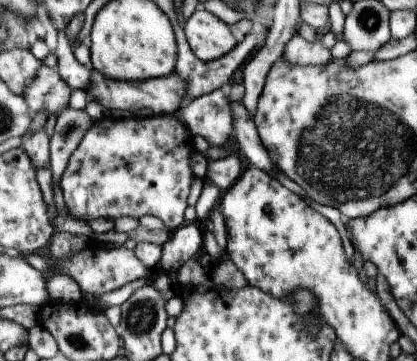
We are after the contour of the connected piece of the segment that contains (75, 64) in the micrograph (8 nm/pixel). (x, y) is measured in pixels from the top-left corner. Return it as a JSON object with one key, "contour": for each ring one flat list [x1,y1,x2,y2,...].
{"contour":[[57,31,57,45,53,55,56,57,56,67,62,79,74,89,86,90,92,85,91,69,84,67,75,58,75,48,65,31]]}

